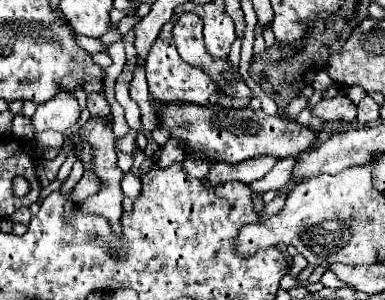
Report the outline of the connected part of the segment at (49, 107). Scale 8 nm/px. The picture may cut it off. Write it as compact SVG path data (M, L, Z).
M60 89L52 99L38 105L32 117L32 125L36 131L54 129L64 133L68 127L78 123L78 119L80 119L80 105L74 93L70 93L68 89L66 91Z

